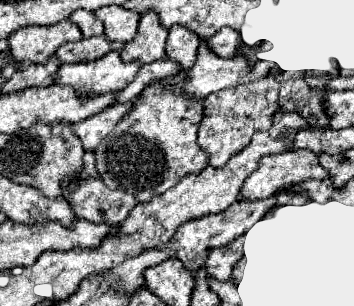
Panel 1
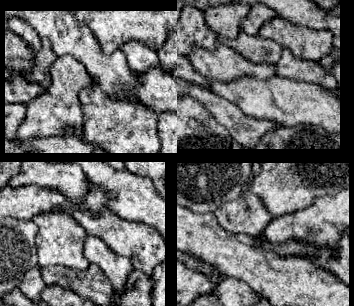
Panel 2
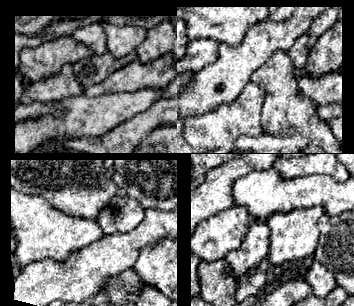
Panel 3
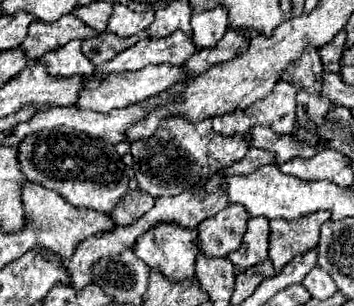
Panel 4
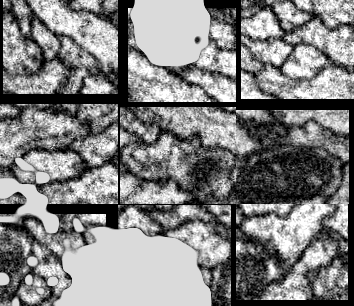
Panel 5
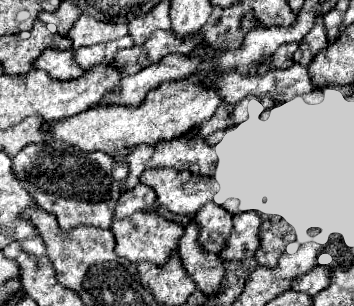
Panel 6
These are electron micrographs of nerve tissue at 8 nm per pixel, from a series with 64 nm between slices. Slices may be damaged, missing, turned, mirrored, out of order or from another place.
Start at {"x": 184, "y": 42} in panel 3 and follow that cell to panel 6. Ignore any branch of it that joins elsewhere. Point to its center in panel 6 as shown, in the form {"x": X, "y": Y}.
{"x": 189, "y": 12}

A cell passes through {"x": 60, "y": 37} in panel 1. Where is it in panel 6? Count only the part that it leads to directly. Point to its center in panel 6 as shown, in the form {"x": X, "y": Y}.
{"x": 17, "y": 53}

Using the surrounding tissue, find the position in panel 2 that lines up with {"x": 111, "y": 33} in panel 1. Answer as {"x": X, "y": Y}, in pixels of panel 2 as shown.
{"x": 228, "y": 29}

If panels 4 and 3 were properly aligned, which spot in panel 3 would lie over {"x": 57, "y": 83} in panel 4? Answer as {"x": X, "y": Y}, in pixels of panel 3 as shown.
{"x": 50, "y": 106}

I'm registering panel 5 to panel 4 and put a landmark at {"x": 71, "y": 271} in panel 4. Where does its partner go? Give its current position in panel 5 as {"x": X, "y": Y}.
{"x": 289, "y": 272}

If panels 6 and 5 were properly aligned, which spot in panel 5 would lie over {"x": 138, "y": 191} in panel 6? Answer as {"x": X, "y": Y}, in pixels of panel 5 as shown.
{"x": 217, "y": 196}

